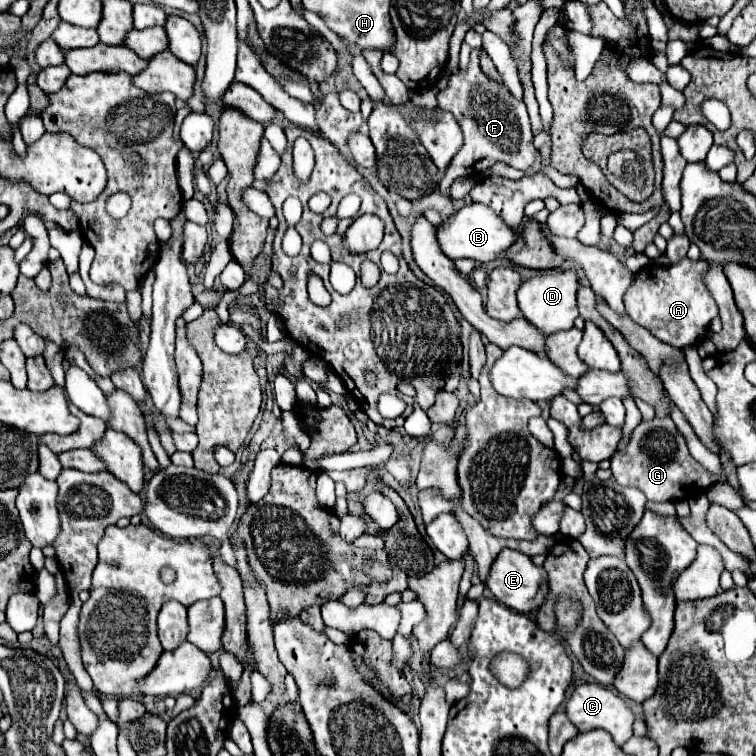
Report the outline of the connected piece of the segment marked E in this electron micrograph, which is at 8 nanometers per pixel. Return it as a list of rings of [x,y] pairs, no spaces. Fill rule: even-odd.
[[[510,548],[502,550],[502,554],[494,560],[494,566],[490,568],[490,574],[486,578],[486,588],[498,598],[498,602],[524,614],[538,610],[538,606],[544,602],[544,596],[548,594],[544,568],[534,566],[528,556],[522,556],[522,552]]]

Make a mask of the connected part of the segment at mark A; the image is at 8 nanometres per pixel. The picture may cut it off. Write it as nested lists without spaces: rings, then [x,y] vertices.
[[[682,258],[672,266],[650,264],[642,268],[634,276],[630,290],[624,294],[628,316],[636,324],[650,330],[652,336],[674,348],[682,350],[688,344],[700,344],[708,334],[710,322],[718,316],[718,306],[704,284],[706,272],[708,264],[704,260],[692,262],[690,258]]]

